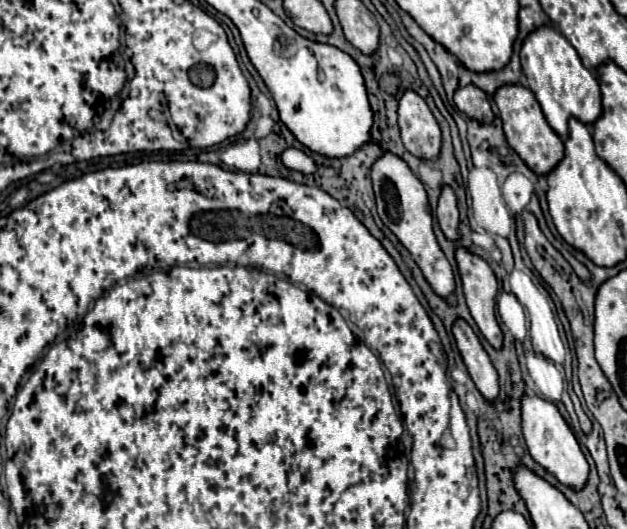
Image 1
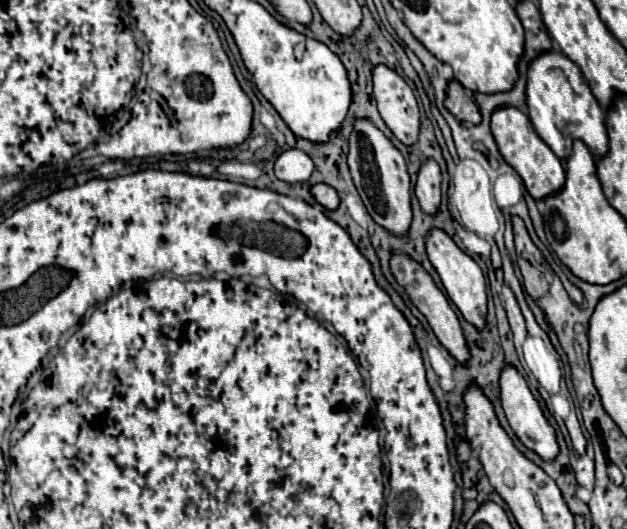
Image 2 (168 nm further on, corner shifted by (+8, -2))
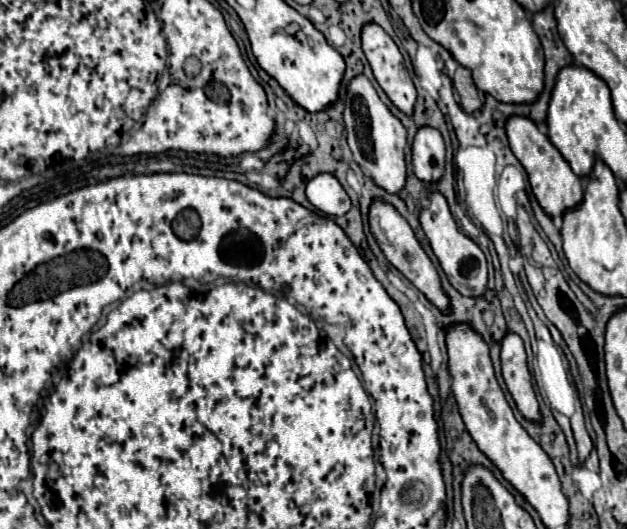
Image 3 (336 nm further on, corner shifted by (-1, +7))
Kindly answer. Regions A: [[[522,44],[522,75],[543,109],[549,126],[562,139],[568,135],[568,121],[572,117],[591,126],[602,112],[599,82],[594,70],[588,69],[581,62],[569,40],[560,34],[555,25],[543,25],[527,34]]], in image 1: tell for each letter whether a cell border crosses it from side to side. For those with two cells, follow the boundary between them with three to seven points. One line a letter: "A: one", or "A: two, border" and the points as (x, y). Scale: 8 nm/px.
A: one

